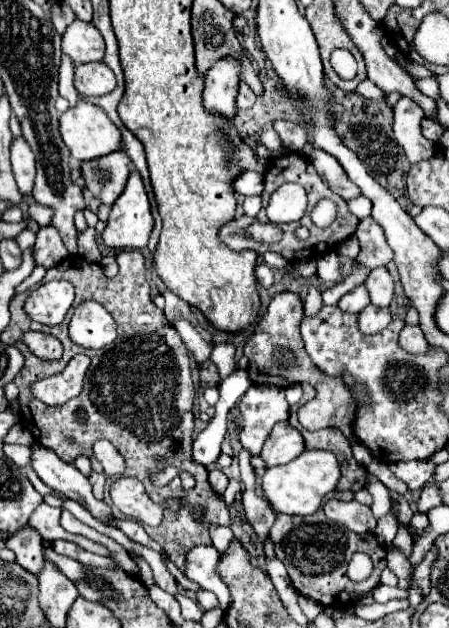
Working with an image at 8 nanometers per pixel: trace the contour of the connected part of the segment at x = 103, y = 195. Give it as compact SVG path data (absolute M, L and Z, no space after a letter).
M125 150L105 154L97 160L81 162L81 176L85 178L85 190L99 198L103 204L113 204L129 178L129 158Z

